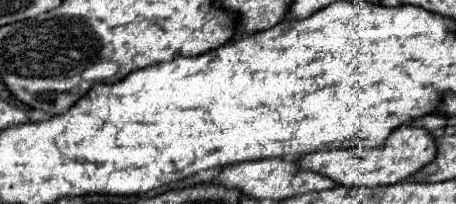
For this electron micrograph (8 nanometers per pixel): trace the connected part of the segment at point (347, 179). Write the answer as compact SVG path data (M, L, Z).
M406 124L398 128L398 132L390 134L390 140L386 140L386 148L368 148L368 150L350 148L350 150L314 152L314 154L306 154L304 158L300 158L298 164L302 166L302 170L312 170L322 176L328 176L340 186L374 188L374 186L396 184L396 182L410 178L412 174L428 166L436 158L436 154L438 154L438 144L432 138L432 134L426 128L416 128L416 126L410 128Z

